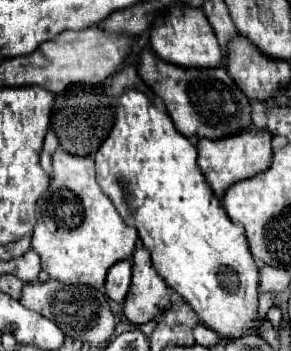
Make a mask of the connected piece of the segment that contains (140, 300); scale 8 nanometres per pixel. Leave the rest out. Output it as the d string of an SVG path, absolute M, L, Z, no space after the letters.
M140 248L132 256L132 286L122 302L122 312L130 324L146 324L170 306L170 294L164 280L152 268L150 252Z

